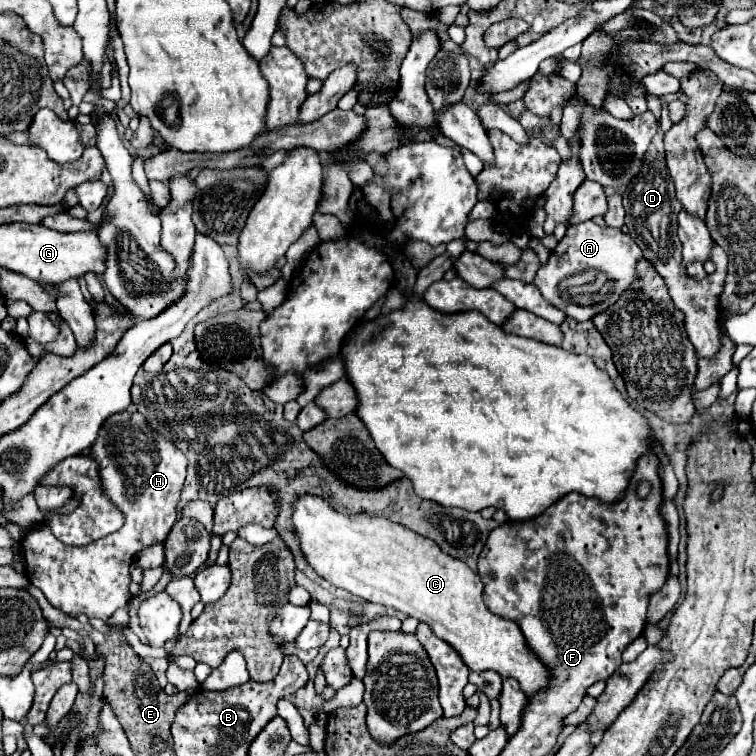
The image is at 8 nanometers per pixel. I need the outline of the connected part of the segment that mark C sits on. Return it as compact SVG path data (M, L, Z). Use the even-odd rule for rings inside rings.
M305 494L295 502L293 526L295 534L301 540L301 550L307 562L315 568L319 576L323 576L333 586L343 588L367 602L389 606L397 612L403 612L405 616L415 616L419 622L429 624L437 638L445 640L447 644L451 644L455 652L459 652L461 660L469 670L473 672L493 670L501 678L515 678L519 680L527 696L533 696L537 690L543 690L549 684L549 672L545 664L535 656L535 652L531 652L531 648L527 646L519 624L493 614L483 602L481 578L461 560L443 554L433 540L415 534L409 528L391 522L389 518L365 514L345 516L333 510L331 504L327 504L327 500L311 494Z

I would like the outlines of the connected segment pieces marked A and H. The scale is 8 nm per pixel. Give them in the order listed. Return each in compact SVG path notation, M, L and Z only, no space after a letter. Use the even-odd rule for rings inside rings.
M591 220L573 224L567 228L565 238L551 252L547 264L539 268L535 276L535 286L541 290L545 300L555 304L569 318L575 318L579 322L591 320L595 314L613 306L617 298L625 292L625 288L629 288L629 284L635 282L635 264L641 258L643 258L641 248L635 244L635 240L631 240L629 234L623 234L619 228L601 228ZM585 270L599 270L605 274L605 278L599 278L597 282L589 286L575 286L575 288L557 292L557 286L561 280Z
M129 412L109 416L99 428L99 436L91 446L91 458L99 464L107 498L123 512L125 524L119 532L91 544L91 548L73 548L57 540L47 528L47 518L21 540L25 574L39 588L51 606L65 614L85 614L87 618L109 620L117 608L131 598L129 566L137 552L151 544L161 544L175 524L177 504L181 498L187 458L171 440L155 432L145 414L137 412L137 422L129 422Z

